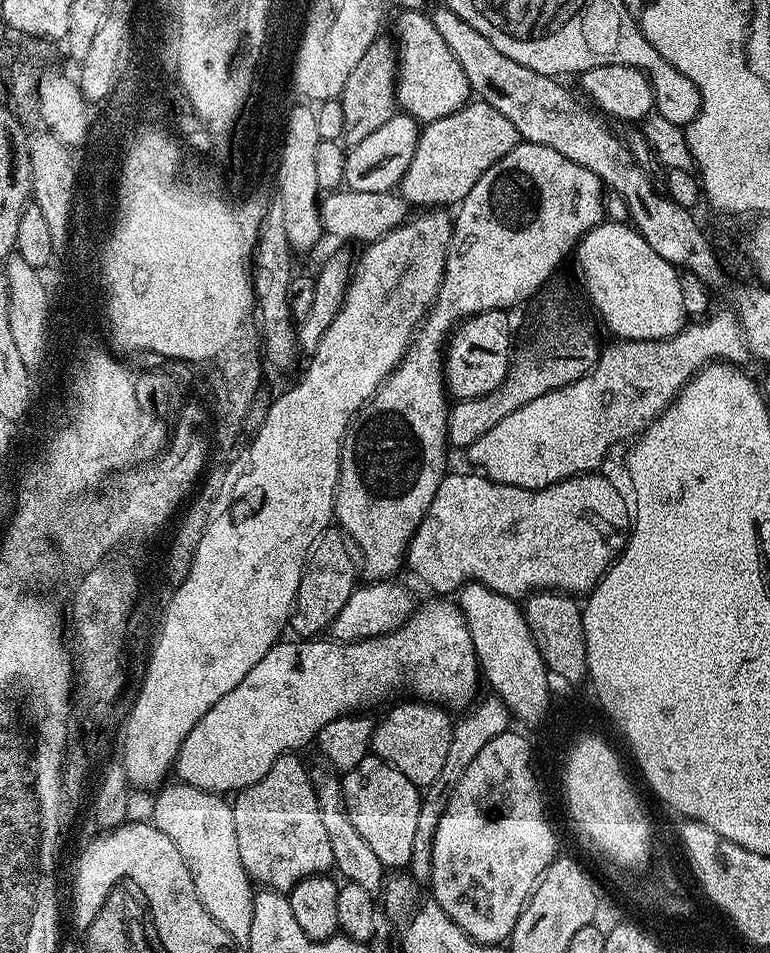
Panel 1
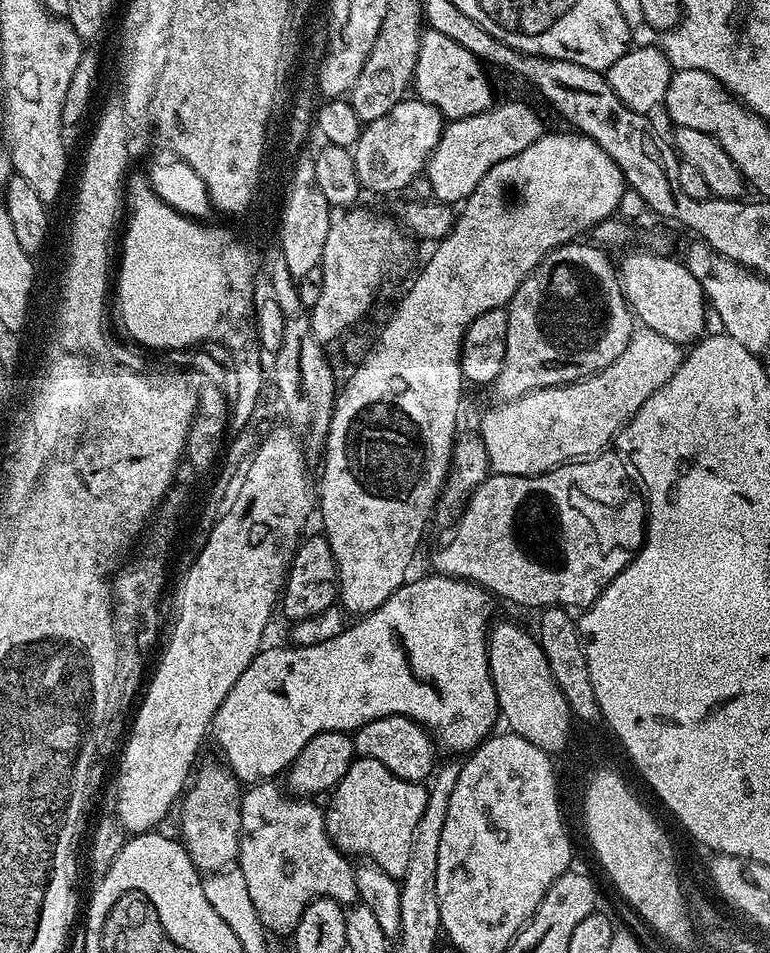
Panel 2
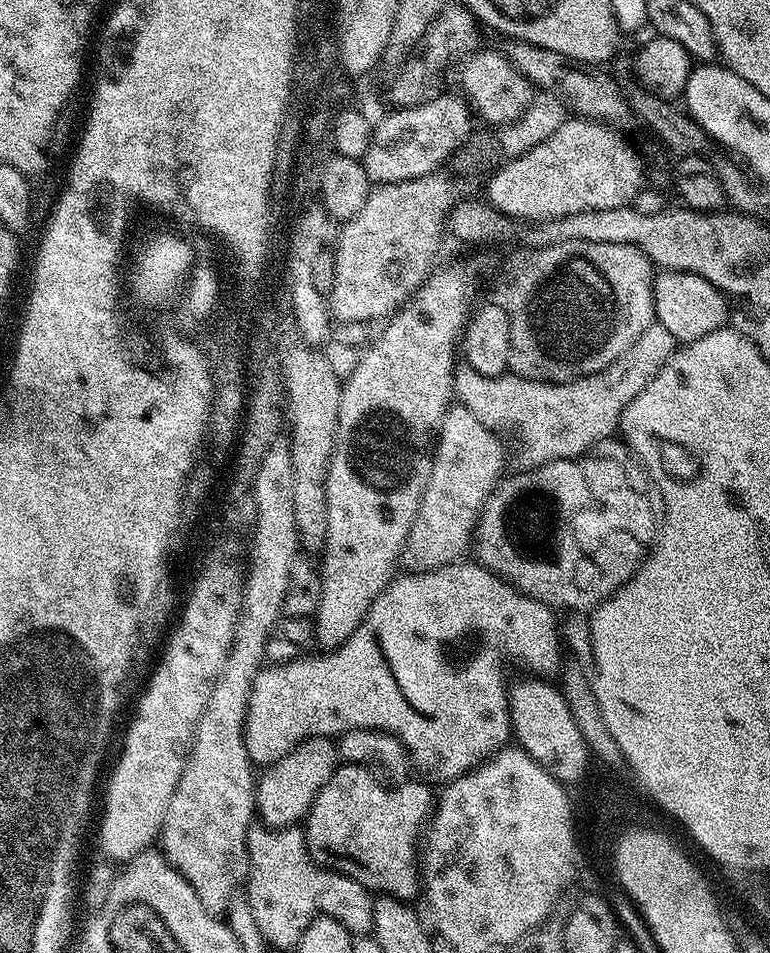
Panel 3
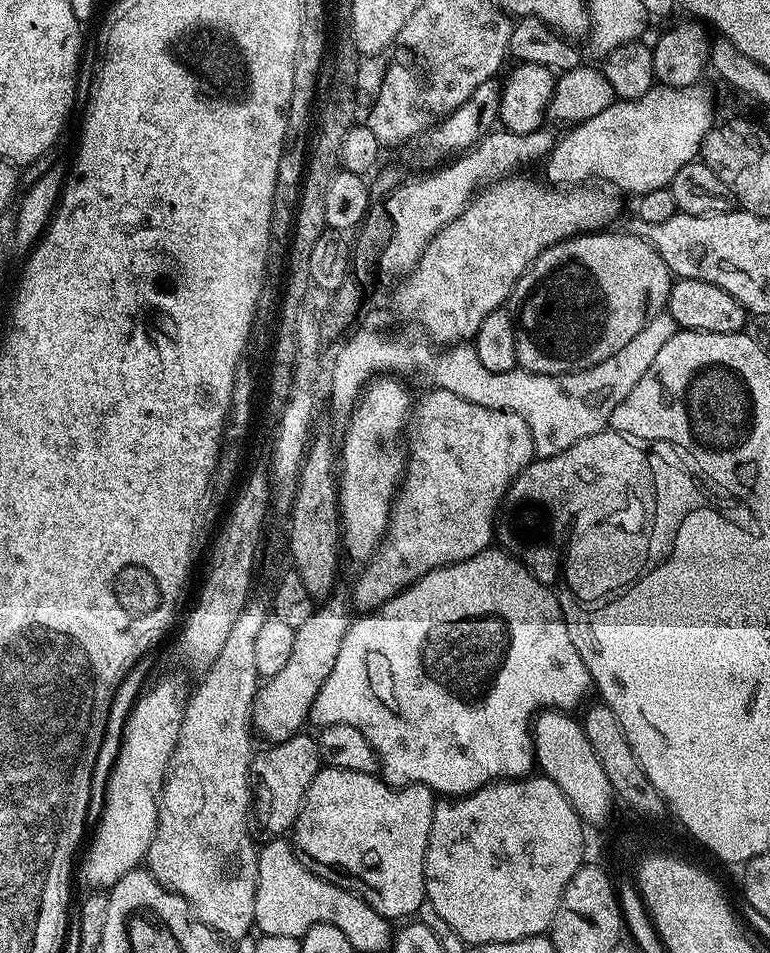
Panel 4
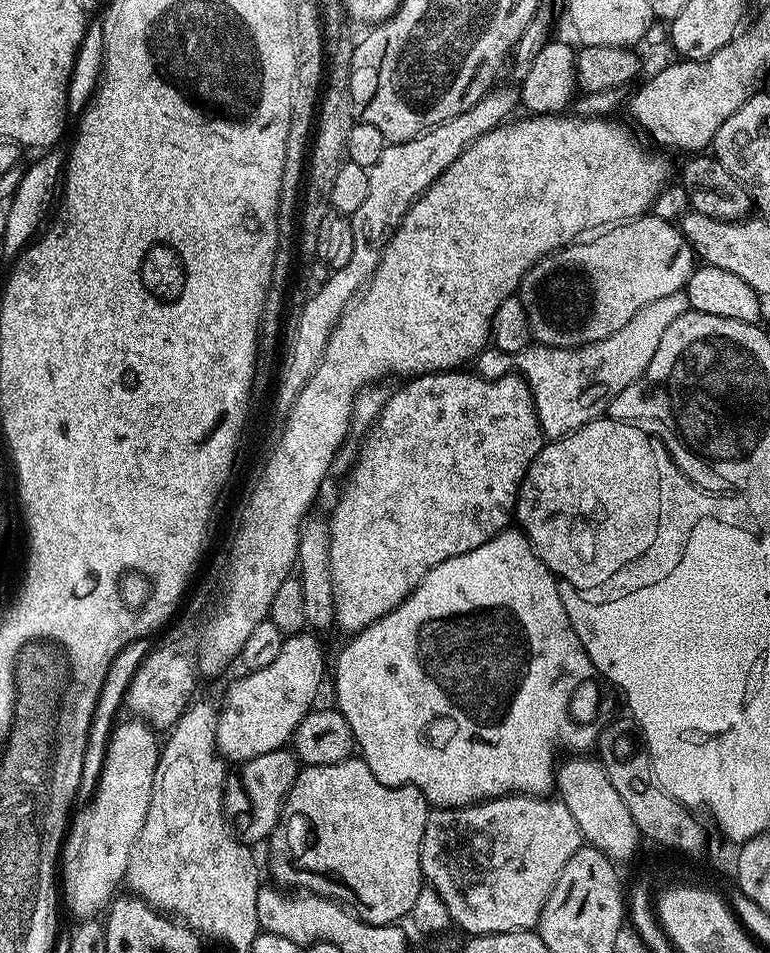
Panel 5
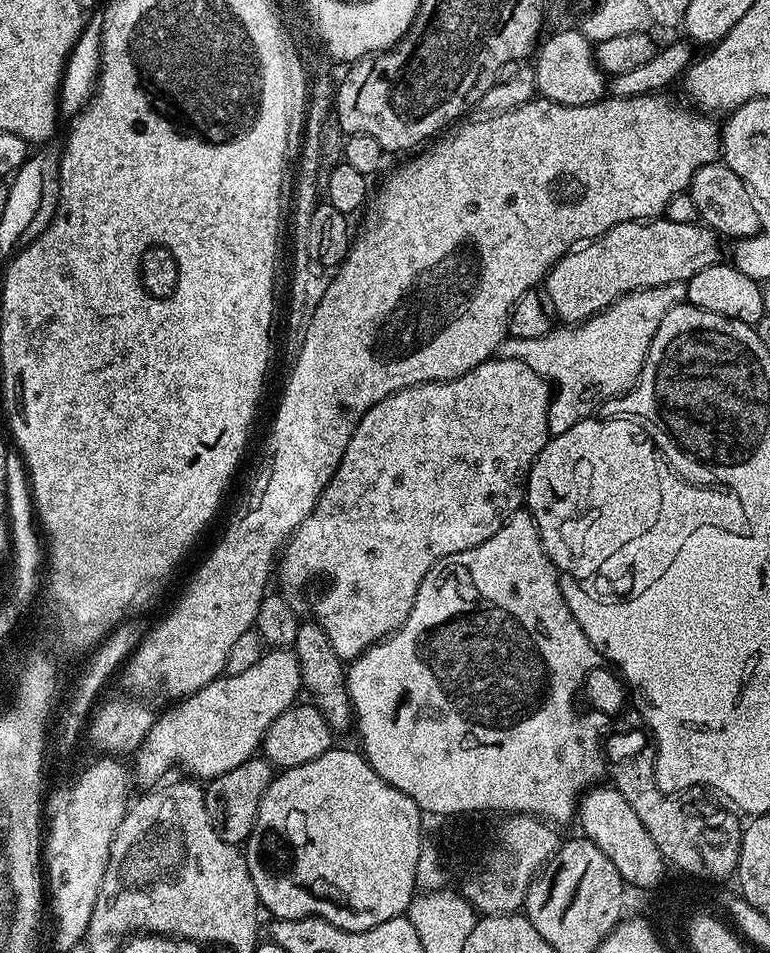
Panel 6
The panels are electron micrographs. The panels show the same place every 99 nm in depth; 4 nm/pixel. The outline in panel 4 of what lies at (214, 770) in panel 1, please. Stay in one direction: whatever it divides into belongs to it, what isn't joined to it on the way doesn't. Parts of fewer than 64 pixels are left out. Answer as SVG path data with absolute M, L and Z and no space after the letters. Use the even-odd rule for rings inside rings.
M485 550L468 560L447 564L445 568L436 568L415 584L411 584L409 588L403 588L381 608L357 615L357 620L355 617L348 625L346 638L342 638L342 650L338 650L338 662L334 664L334 670L330 670L330 678L318 690L316 701L312 704L311 719L313 721L316 719L317 725L320 726L345 724L362 730L362 734L380 758L379 771L386 784L393 786L425 784L441 797L459 798L497 780L523 778L534 768L530 725L536 713L541 710L576 710L572 708L583 702L588 691L590 693L593 691L592 676L586 670L586 662L582 662L578 650L574 650L570 630L564 621L564 608L560 605L560 596L552 593L553 589L543 584L524 565L524 561L511 551L492 551Z

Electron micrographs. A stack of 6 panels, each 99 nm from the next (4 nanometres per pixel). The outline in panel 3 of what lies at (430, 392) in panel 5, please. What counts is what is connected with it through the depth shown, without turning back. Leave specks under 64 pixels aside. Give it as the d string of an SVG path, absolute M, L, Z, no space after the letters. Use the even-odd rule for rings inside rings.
M449 407L434 444L430 482L406 538L402 557L403 567L408 567L405 569L413 573L433 572L446 564L457 563L463 557L460 555L473 547L480 511L506 472L504 444L499 438L470 410Z

